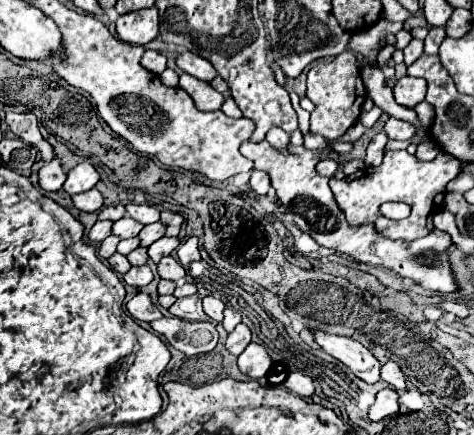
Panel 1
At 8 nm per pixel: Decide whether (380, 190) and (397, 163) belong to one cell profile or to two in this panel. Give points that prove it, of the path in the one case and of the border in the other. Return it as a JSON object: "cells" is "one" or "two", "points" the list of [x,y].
{"cells":"one","points":[[381,192]]}

